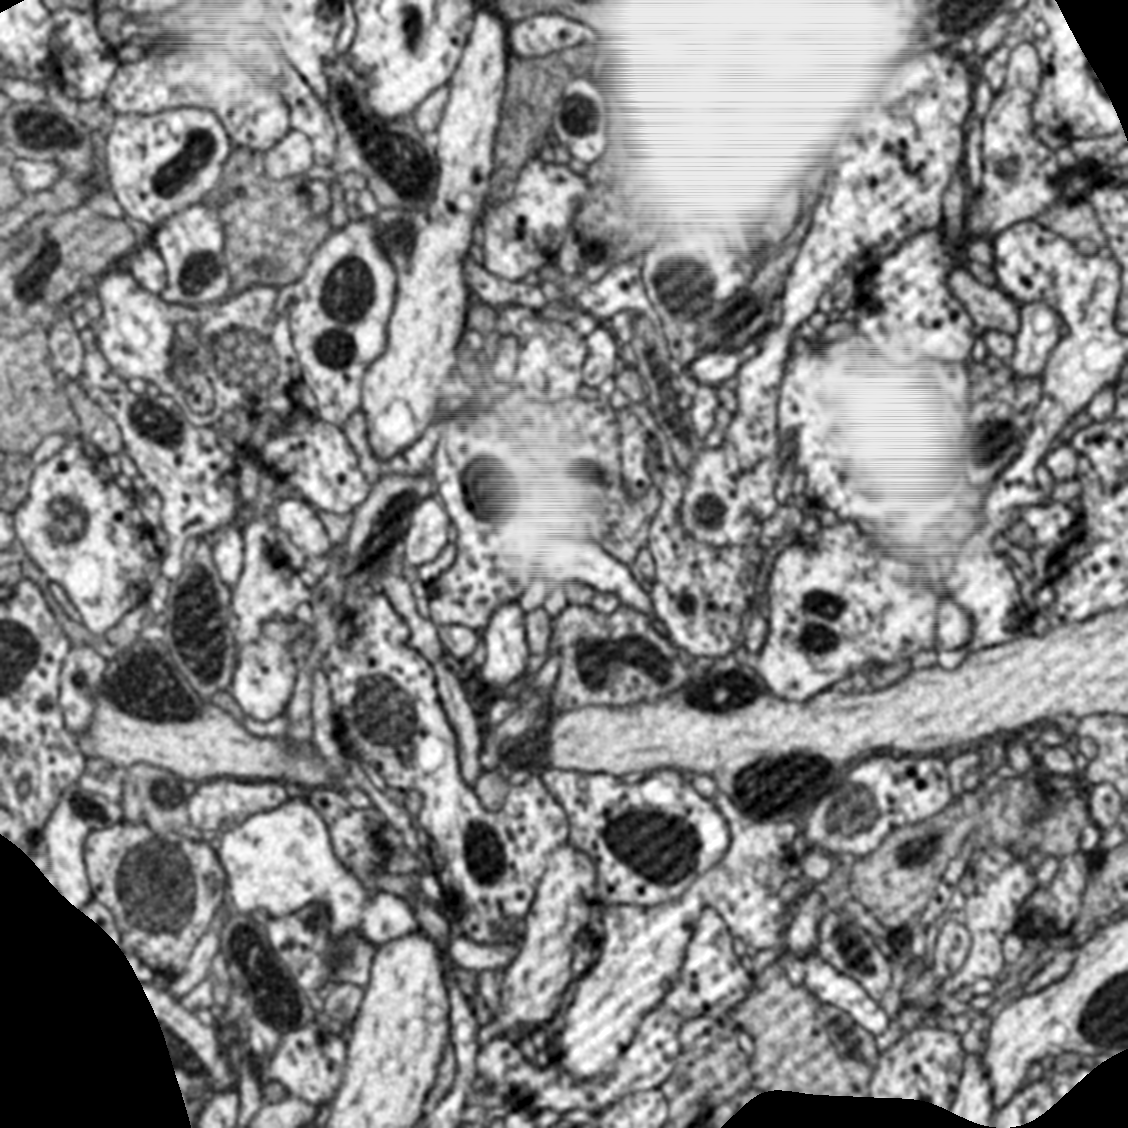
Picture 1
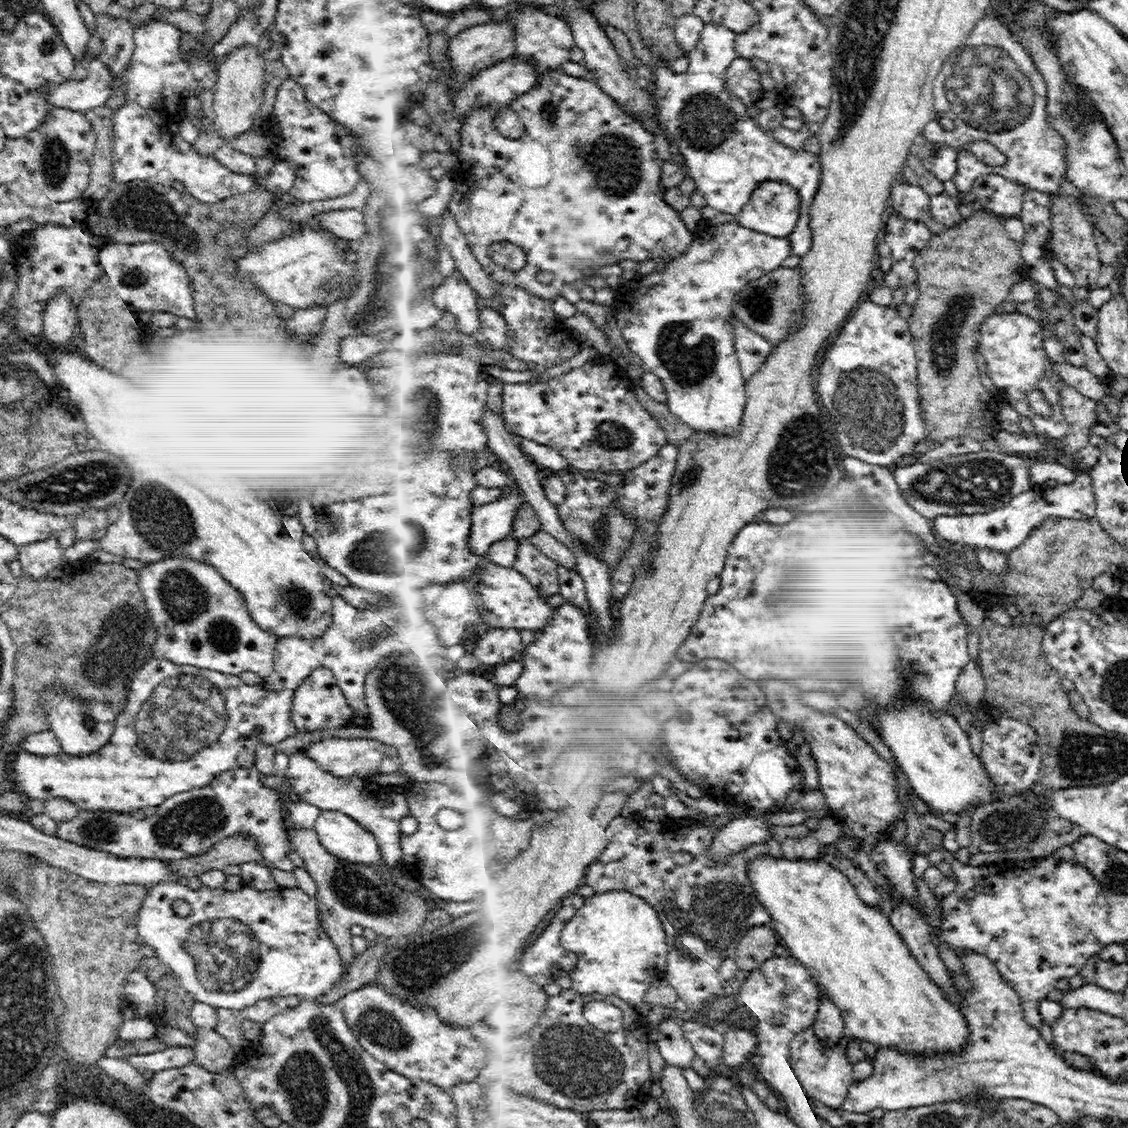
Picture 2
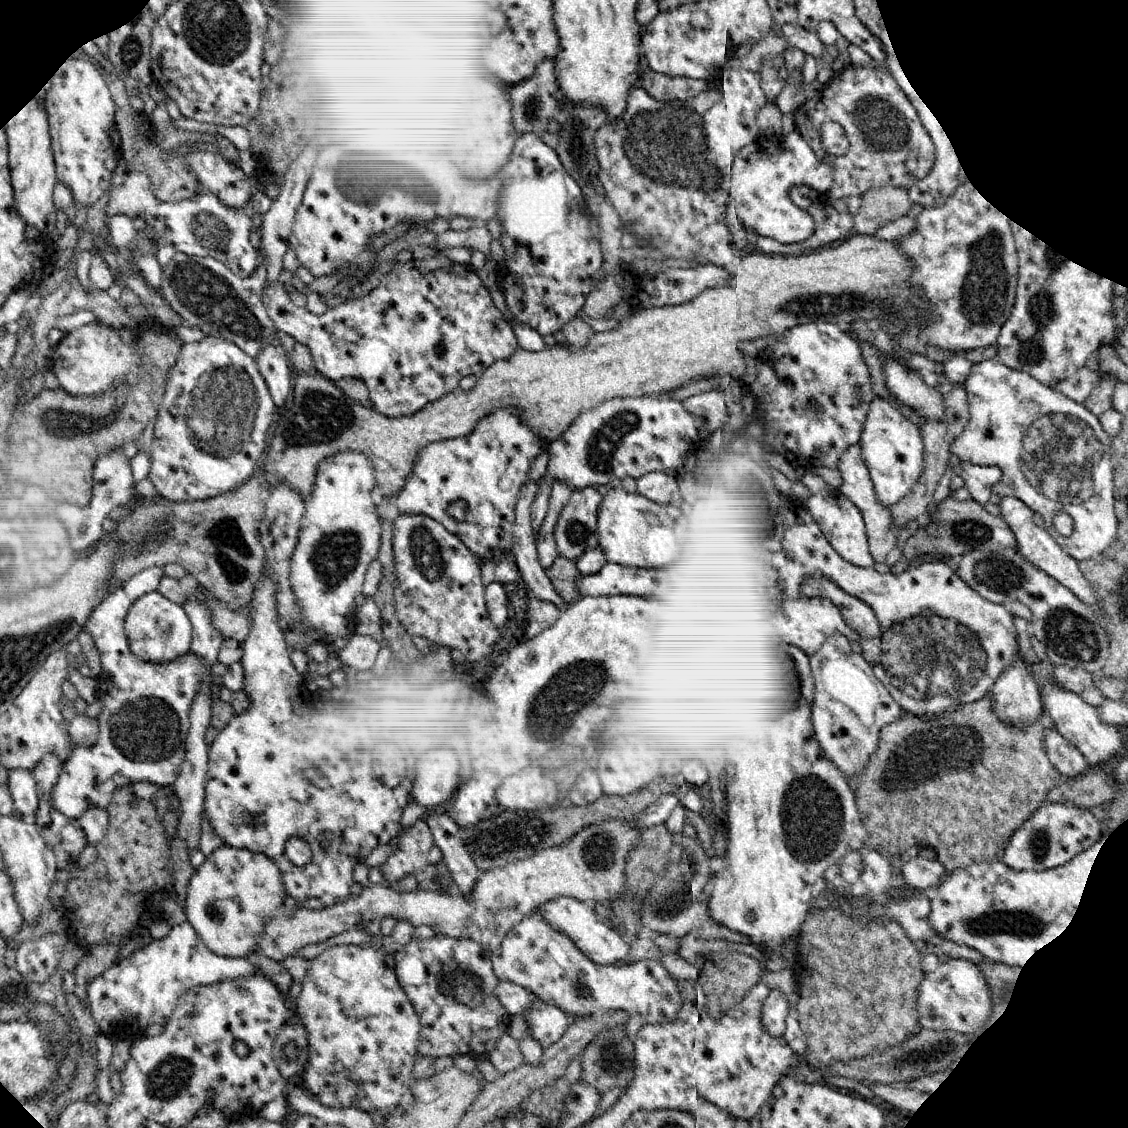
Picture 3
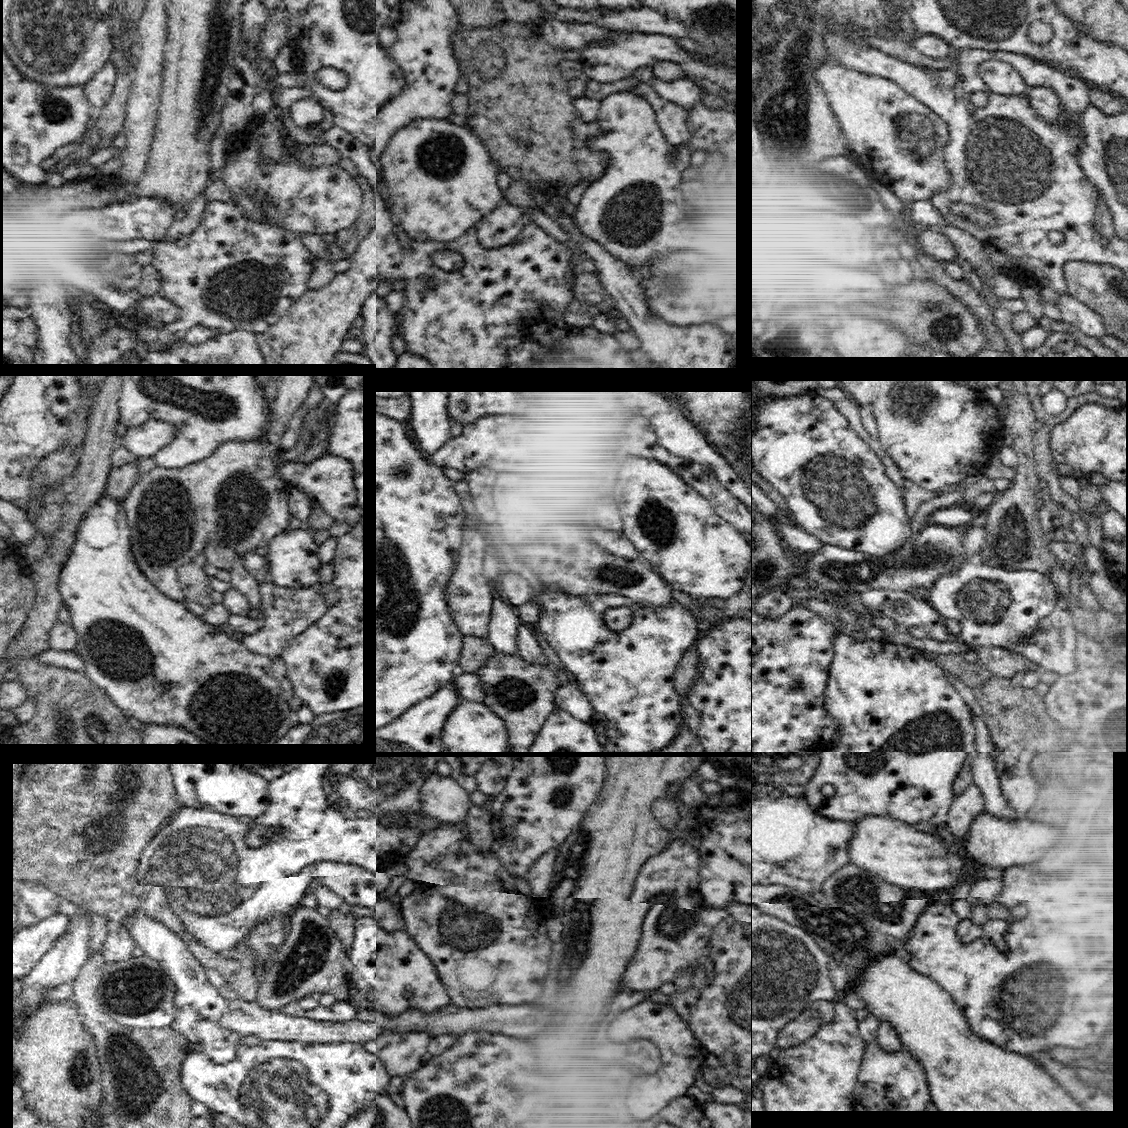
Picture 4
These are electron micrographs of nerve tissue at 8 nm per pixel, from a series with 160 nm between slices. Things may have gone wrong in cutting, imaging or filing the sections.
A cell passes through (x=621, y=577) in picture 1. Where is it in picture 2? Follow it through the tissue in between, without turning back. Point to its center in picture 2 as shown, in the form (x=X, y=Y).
(x=493, y=522)

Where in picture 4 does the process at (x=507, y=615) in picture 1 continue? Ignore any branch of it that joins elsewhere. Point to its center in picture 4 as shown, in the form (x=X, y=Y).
(x=475, y=739)

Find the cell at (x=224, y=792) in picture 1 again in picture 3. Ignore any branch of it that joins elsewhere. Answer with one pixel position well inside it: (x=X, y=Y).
(x=830, y=225)

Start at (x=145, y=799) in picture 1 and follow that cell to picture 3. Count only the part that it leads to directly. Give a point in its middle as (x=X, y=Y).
(x=878, y=204)

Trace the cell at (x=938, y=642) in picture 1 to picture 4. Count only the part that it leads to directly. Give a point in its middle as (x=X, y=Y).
(x=686, y=287)

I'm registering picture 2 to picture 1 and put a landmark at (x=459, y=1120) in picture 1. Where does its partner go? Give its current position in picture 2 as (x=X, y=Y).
(x=916, y=905)

